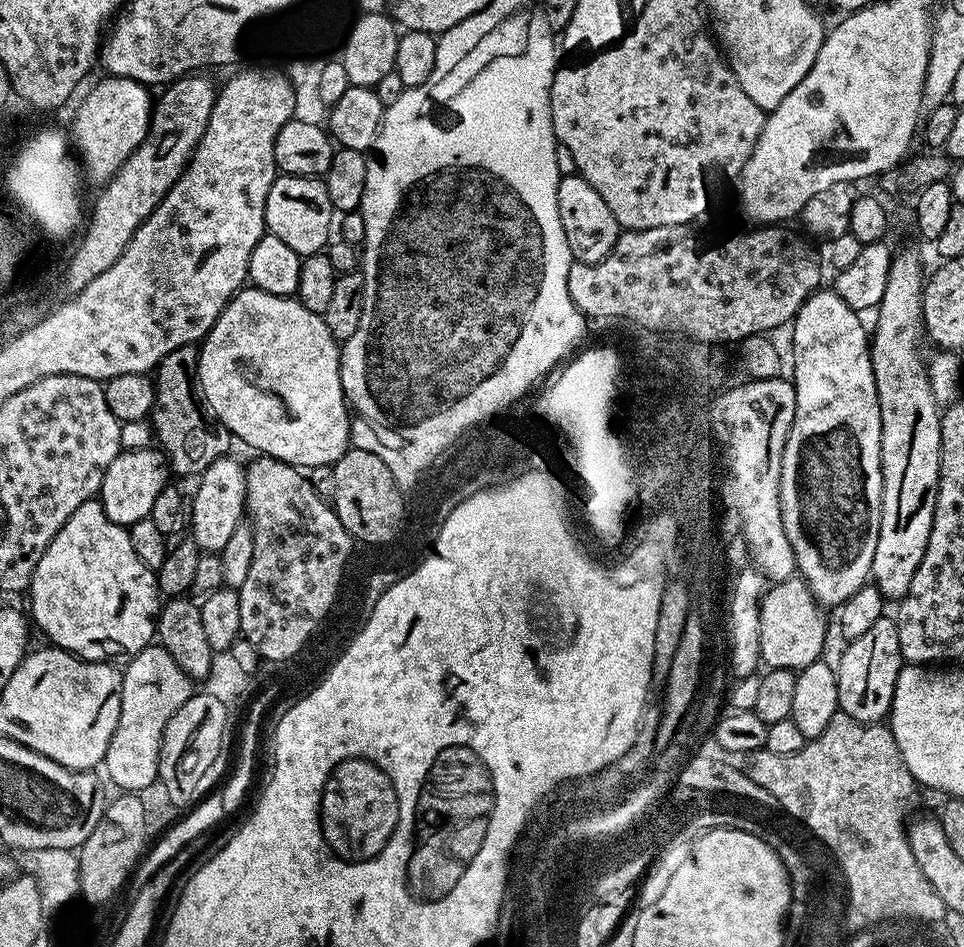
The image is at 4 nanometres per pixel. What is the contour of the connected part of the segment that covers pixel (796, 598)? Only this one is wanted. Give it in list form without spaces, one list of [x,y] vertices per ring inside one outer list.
[[[799,575],[792,576],[789,580],[777,580],[765,591],[760,599],[760,658],[768,668],[790,668],[799,670],[810,666],[815,660],[821,659],[824,652],[824,635],[828,628],[824,625],[825,609],[816,603],[812,591],[801,580]]]

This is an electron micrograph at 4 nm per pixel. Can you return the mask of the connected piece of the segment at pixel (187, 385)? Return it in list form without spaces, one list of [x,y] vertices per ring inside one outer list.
[[[196,344],[170,350],[154,369],[156,401],[150,413],[150,423],[159,447],[168,458],[171,471],[180,476],[199,477],[218,458],[233,450],[234,437],[218,417],[206,414],[204,395],[200,389],[200,349]]]

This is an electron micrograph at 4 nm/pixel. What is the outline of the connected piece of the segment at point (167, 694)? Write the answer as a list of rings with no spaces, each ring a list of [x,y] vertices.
[[[149,646],[143,648],[139,654],[127,661],[122,672],[122,706],[118,714],[118,726],[108,743],[108,749],[104,755],[103,771],[108,771],[112,784],[124,794],[144,794],[144,791],[153,783],[157,783],[160,775],[160,747],[164,741],[164,731],[174,718],[174,714],[194,694],[194,681],[187,676],[170,658],[165,648]]]

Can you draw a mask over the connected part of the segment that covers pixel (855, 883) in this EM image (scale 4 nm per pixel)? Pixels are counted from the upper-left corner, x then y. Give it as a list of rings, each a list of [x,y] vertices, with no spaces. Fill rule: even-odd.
[[[837,710],[834,718],[830,718],[830,726],[805,742],[798,754],[774,754],[767,750],[751,753],[748,775],[763,789],[772,789],[779,800],[783,800],[786,811],[792,809],[797,817],[803,817],[807,831],[816,829],[839,853],[851,880],[856,918],[876,920],[876,917],[891,916],[893,921],[943,921],[946,909],[942,898],[938,898],[938,890],[926,882],[926,874],[918,870],[914,850],[910,850],[908,828],[904,824],[916,800],[918,785],[910,770],[906,770],[898,742],[894,742],[894,734],[887,723],[859,724]]]

